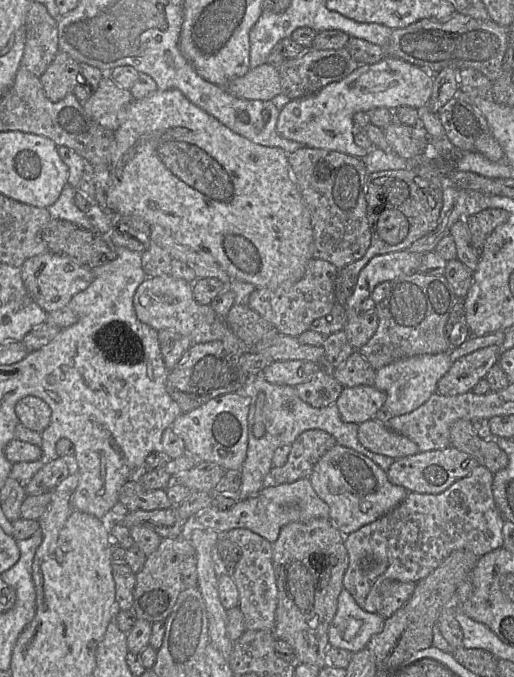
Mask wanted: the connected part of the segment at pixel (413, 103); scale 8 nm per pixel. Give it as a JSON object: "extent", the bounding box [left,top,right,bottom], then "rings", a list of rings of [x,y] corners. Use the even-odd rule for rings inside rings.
{"extent":[277,56,434,158],"rings":[[[386,56],[381,61],[370,65],[359,65],[350,75],[342,80],[331,83],[313,95],[291,100],[281,110],[277,119],[277,133],[285,139],[302,143],[307,148],[326,149],[362,158],[369,151],[355,144],[354,134],[357,133],[353,116],[358,112],[368,113],[374,108],[394,110],[401,106],[419,109],[428,104],[434,86],[434,75],[425,69],[403,59]]]}

